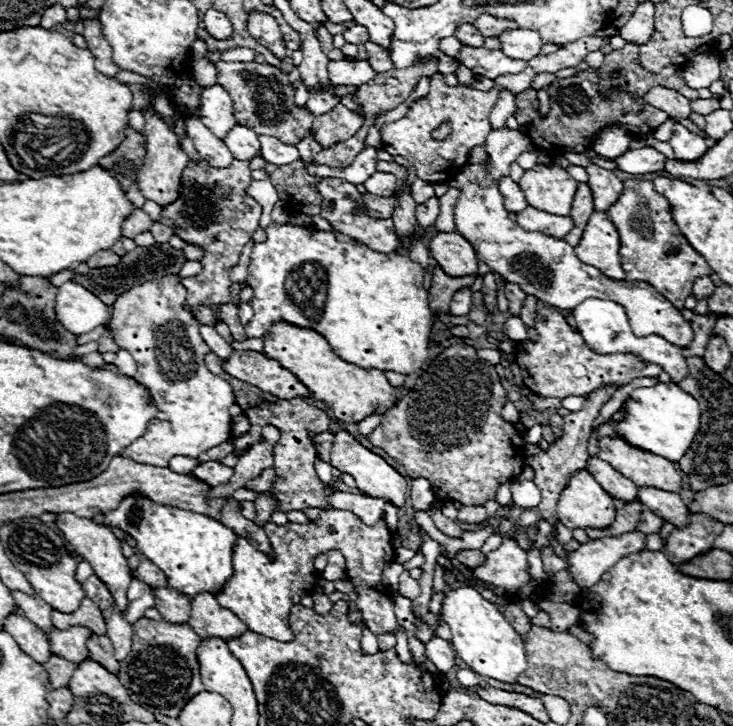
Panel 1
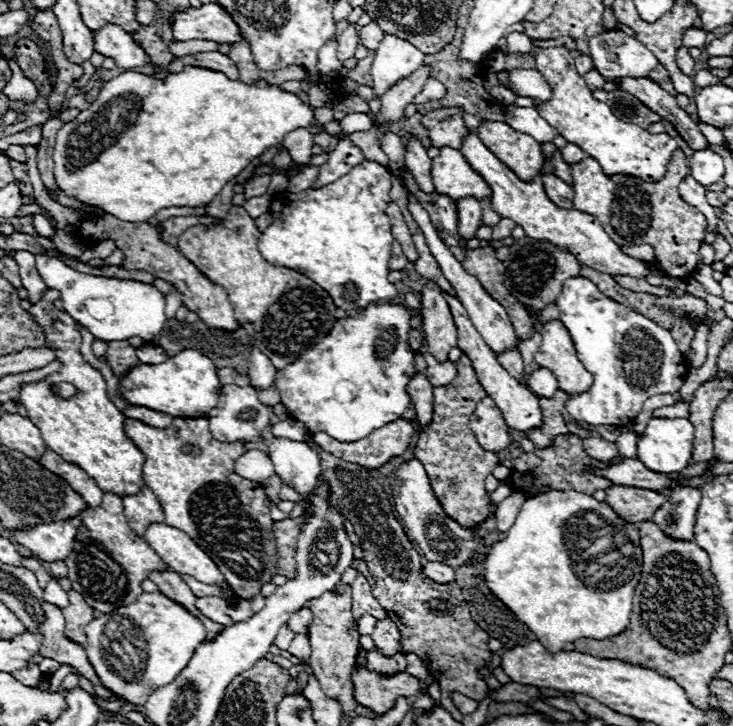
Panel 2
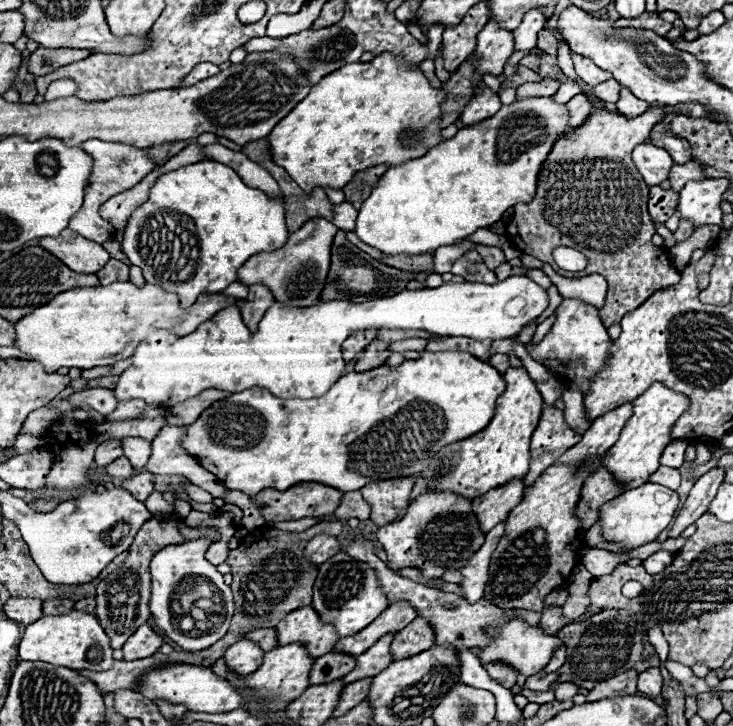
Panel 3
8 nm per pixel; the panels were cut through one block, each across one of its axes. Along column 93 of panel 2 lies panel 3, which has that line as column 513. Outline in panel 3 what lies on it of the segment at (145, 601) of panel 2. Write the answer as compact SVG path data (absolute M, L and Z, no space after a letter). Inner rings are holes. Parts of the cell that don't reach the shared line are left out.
M512 620L508 622L508 626L504 624L502 630L498 632L496 640L482 646L482 654L480 654L480 660L482 662L508 662L512 668L516 668L520 674L524 676L532 676L532 674L538 674L550 660L554 648L560 644L562 640L558 636L548 636L544 634L544 630L540 626L530 626L522 620Z

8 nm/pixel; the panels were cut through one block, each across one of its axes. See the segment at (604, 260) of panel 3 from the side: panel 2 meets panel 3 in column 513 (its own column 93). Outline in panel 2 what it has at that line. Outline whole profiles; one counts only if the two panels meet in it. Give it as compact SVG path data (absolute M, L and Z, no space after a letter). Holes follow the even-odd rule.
M96 214L88 220L82 220L80 226L78 226L78 234L80 238L86 242L86 244L96 244L100 240L116 240L118 248L124 252L124 262L122 262L122 268L126 270L144 270L144 272L150 272L154 274L156 278L162 278L166 280L168 284L172 284L172 288L176 292L180 292L182 296L182 304L190 310L190 312L196 312L198 318L206 324L206 326L212 326L212 328L220 328L220 330L236 330L238 328L238 322L234 318L234 310L226 298L226 290L212 284L190 260L186 260L178 248L162 242L160 238L160 228L158 226L150 226L150 224L142 224L142 222L124 222L124 220L118 220L110 214Z

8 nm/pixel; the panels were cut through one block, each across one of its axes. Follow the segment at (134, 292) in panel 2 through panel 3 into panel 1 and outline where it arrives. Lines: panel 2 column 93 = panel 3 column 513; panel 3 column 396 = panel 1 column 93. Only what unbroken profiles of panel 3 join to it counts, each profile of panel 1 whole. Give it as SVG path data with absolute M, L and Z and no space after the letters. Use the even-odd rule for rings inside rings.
M64 282L56 294L56 314L72 334L86 334L108 320L108 306L78 282Z

